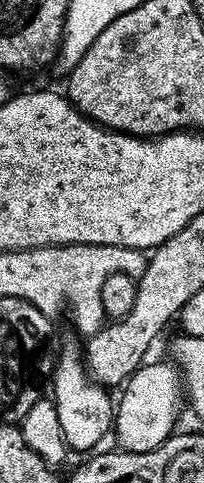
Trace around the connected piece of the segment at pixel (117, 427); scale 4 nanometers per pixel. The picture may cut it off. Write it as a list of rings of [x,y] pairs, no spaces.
[[[144,363],[122,389],[123,397],[117,400],[113,425],[113,439],[122,451],[148,452],[161,446],[176,431],[179,407],[185,404],[185,388],[180,373],[167,364]]]

